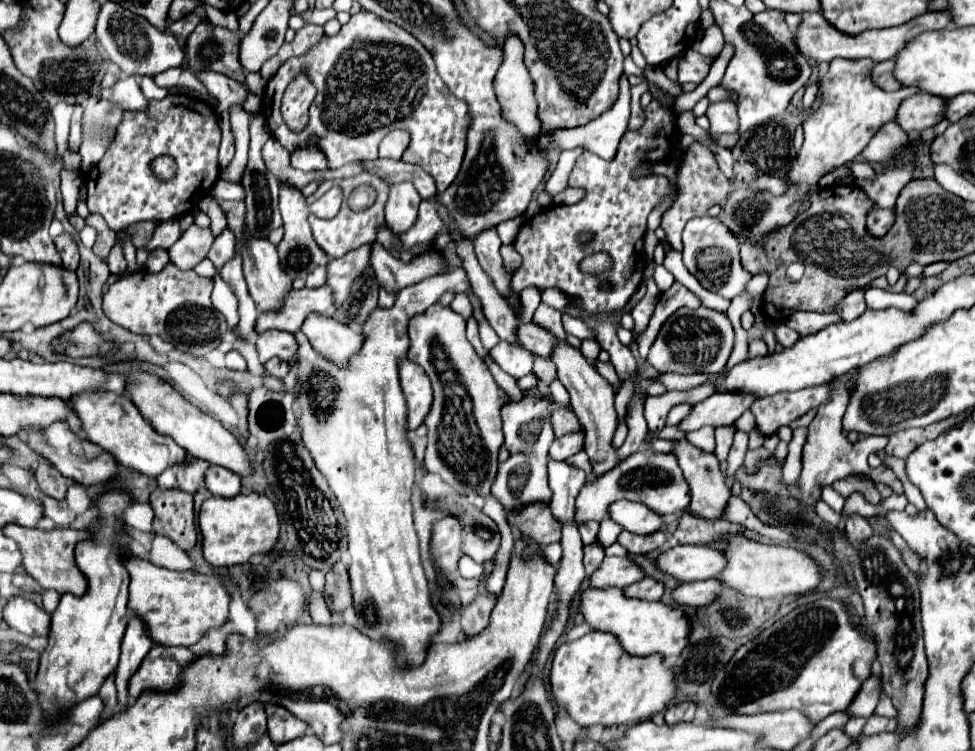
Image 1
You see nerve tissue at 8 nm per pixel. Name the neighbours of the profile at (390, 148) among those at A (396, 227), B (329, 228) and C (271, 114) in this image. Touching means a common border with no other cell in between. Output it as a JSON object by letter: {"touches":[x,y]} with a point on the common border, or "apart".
{"A":"apart","B":"apart","C":{"touches":[387,133]}}

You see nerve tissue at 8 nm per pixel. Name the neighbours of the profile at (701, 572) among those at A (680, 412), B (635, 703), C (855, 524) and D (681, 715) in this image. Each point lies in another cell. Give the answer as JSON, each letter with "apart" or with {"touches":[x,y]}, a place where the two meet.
{"A":"apart","B":"apart","C":"apart","D":"apart"}

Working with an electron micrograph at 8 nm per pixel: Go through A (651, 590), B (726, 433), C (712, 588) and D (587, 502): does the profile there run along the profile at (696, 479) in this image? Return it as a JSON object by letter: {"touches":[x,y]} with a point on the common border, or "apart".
{"A":"apart","B":{"touches":[716,457]},"C":"apart","D":{"touches":[684,477]}}

